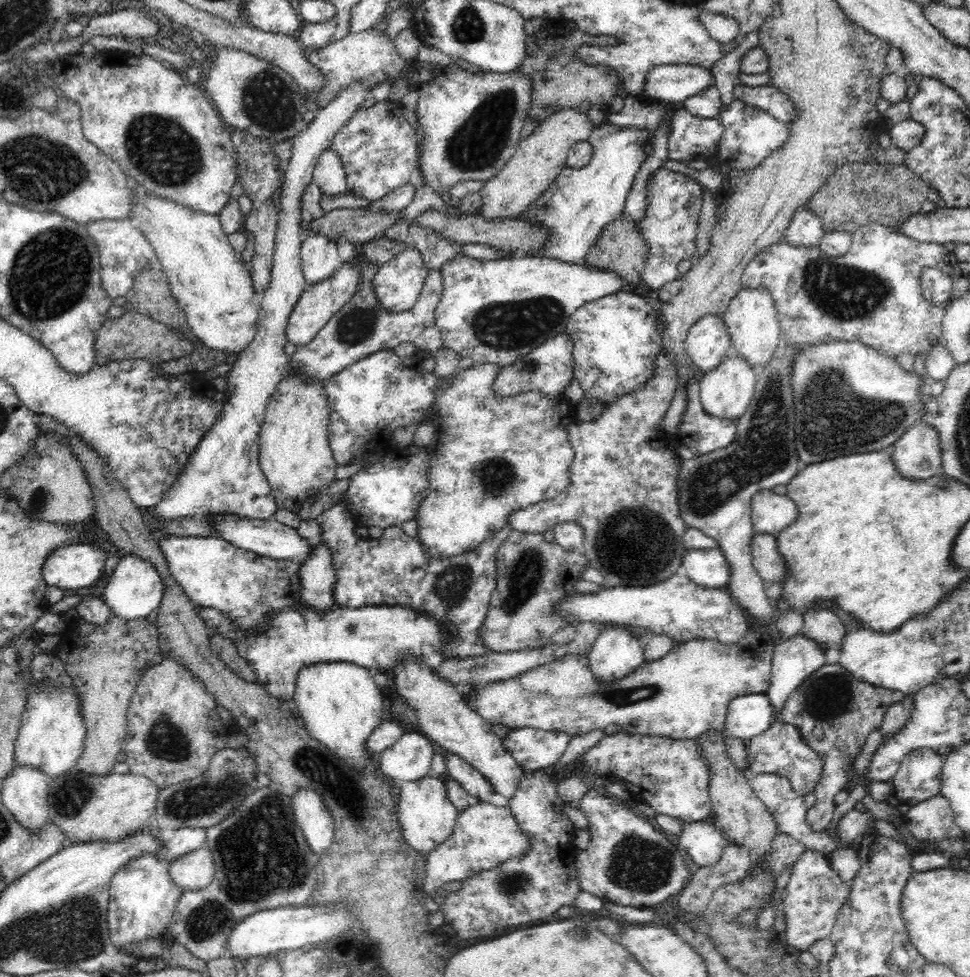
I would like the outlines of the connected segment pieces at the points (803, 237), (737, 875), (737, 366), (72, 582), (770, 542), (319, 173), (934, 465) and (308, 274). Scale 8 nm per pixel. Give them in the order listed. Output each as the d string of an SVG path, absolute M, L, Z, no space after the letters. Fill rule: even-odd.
M804 205L794 212L788 228L784 230L782 241L792 246L819 246L824 234L820 219Z
M730 841L721 860L712 867L699 868L678 896L678 912L702 916L710 896L718 887L730 885L753 876L753 858L748 848Z
M732 352L728 358L711 372L699 374L700 401L703 410L716 419L725 419L736 422L745 413L746 408L753 400L757 382L758 369L748 364L744 358Z
M94 545L60 546L47 556L41 570L42 580L48 586L58 586L62 590L94 586L106 575L106 558L106 552Z
M756 533L750 541L752 565L764 580L781 583L787 575L787 566L777 549L777 537Z
M328 147L316 161L313 181L324 196L340 196L348 193L346 175L340 156Z
M917 423L908 428L891 447L891 459L900 476L906 480L926 480L930 476L942 476L943 460L939 434L936 429Z
M314 231L304 233L301 269L308 286L332 276L342 263L334 240Z

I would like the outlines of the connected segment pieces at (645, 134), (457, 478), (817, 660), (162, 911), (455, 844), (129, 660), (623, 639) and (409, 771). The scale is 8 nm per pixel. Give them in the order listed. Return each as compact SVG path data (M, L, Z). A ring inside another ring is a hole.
M608 122L595 127L588 141L594 150L589 163L582 168L564 167L547 190L521 214L522 219L547 228L542 255L568 264L583 262L604 228L620 216L634 176L653 152L652 136L647 130L614 126Z
M474 363L467 370L458 370L452 385L434 401L429 420L435 426L436 438L426 449L430 453L428 467L428 496L415 514L418 540L432 558L448 558L464 554L488 540L496 530L508 523L508 516L530 504L553 500L571 484L570 465L574 451L568 438L568 424L560 424L556 403L565 401L569 410L577 405L564 395L548 398L537 391L514 397L500 397L494 393L494 380L503 368L496 364Z
M801 633L788 638L788 640L781 641L775 646L771 664L771 683L765 692L774 709L773 718L776 718L776 714L782 712L782 708L784 708L784 704L786 704L790 694L817 668L824 666L824 664L826 664L826 650L822 650L821 646L818 646L808 637L804 637Z
M150 854L132 860L114 874L109 885L107 925L110 940L121 954L133 956L138 960L138 955L126 951L128 944L136 944L146 938L158 938L164 943L170 942L173 936L168 931L168 922L185 890L172 881L169 864L166 861L159 860L155 856L151 857Z
M473 802L468 808L459 811L452 835L448 837L448 840L440 844L440 847L434 848L432 853L427 856L426 876L422 881L421 889L425 897L430 895L430 898L440 900L445 894L445 891L442 890L444 884L454 882L454 880L466 880L477 873L495 868L505 861L528 854L530 846L528 834L525 834L520 825L516 824L514 813L510 811L508 805L497 807L488 802Z
M110 614L104 624L92 624L77 616L68 620L56 655L75 681L82 720L87 728L84 748L75 770L106 776L113 772L116 756L123 751L130 699L144 672L164 657L159 649L157 626L152 617L124 620Z
M621 626L604 628L587 654L592 674L602 681L620 680L645 661L644 643Z
M406 731L390 748L375 756L377 768L396 782L420 780L432 773L431 740L420 731Z

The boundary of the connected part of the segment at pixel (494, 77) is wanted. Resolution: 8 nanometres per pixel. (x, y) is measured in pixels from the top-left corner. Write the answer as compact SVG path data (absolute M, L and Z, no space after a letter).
M454 64L438 68L433 77L417 81L414 86L418 91L417 132L422 136L417 166L424 184L436 194L446 194L454 184L464 180L482 182L496 176L496 172L500 172L500 168L504 168L512 158L521 141L520 132L531 108L532 79L519 69L502 74L488 71L472 73Z

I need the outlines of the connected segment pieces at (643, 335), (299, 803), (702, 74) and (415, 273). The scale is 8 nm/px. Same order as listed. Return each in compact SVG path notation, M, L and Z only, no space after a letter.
M632 288L602 296L575 310L566 320L566 333L573 342L574 371L576 381L584 391L584 400L594 399L604 406L619 400L651 380L655 361L661 354L661 330L651 301L651 296L638 295Z
M299 787L292 796L292 806L296 824L302 829L309 848L319 857L326 855L334 844L335 826L319 793Z
M667 64L647 72L640 95L668 104L684 102L712 85L710 68L698 64Z
M409 240L402 252L398 252L388 262L379 266L373 280L379 305L387 308L389 312L406 312L412 309L415 302L422 296L424 281L430 272L424 263L420 251L415 247L414 242Z

